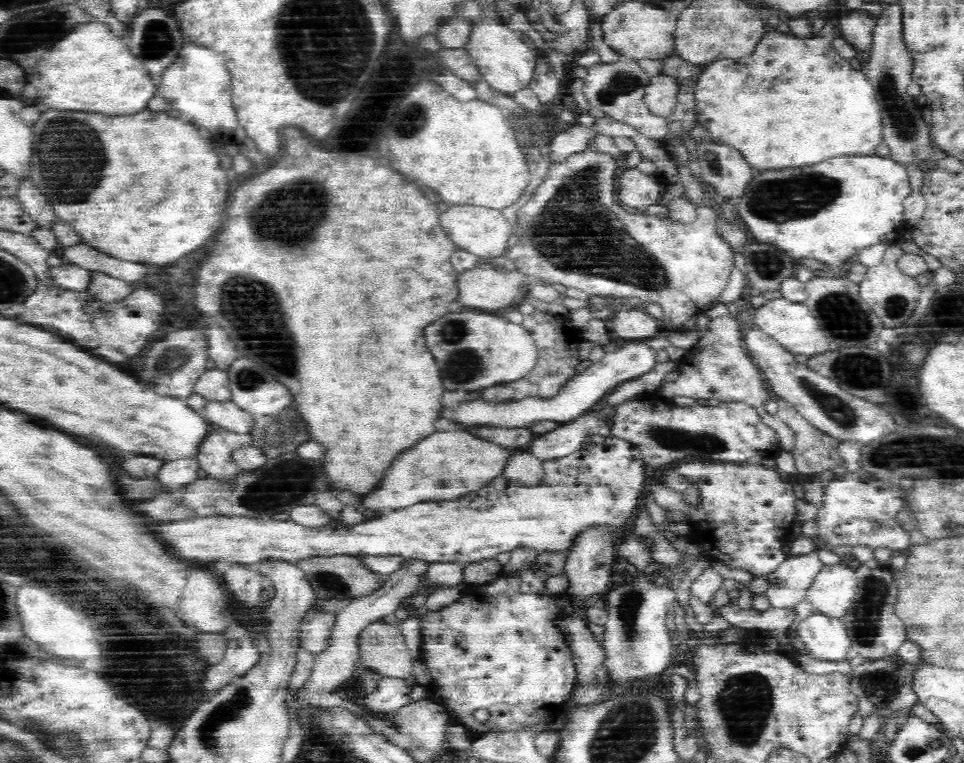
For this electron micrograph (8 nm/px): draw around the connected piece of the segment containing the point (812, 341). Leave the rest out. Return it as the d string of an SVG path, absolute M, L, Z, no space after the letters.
M781 297L767 301L756 309L754 323L774 340L777 340L786 350L794 354L812 356L828 351L829 337L820 329L819 324L802 302L790 302Z

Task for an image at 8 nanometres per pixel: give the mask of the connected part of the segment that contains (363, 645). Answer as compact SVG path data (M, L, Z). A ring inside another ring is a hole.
M378 619L361 628L356 638L359 659L364 666L381 673L383 676L408 678L413 672L413 659L398 623L389 624Z

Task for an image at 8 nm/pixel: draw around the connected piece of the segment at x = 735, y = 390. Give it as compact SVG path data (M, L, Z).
M731 316L707 319L704 330L695 337L692 346L679 359L678 378L664 382L654 390L654 394L664 400L674 396L689 396L690 398L714 398L722 400L742 400L751 404L768 425L775 428L779 436L779 449L791 451L794 448L796 433L777 414L766 410L766 402L771 399L772 391L763 376L763 371L749 356L743 346L743 330L737 320Z

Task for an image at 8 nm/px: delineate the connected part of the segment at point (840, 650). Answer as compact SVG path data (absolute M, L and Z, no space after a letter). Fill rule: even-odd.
M813 612L799 622L797 632L813 659L839 662L851 654L851 642L841 619Z

